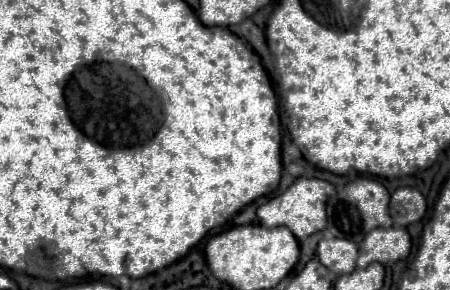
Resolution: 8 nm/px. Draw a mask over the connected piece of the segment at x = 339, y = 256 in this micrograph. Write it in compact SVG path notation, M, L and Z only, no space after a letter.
M324 238L318 242L318 260L334 274L350 274L356 270L358 246L346 238Z

